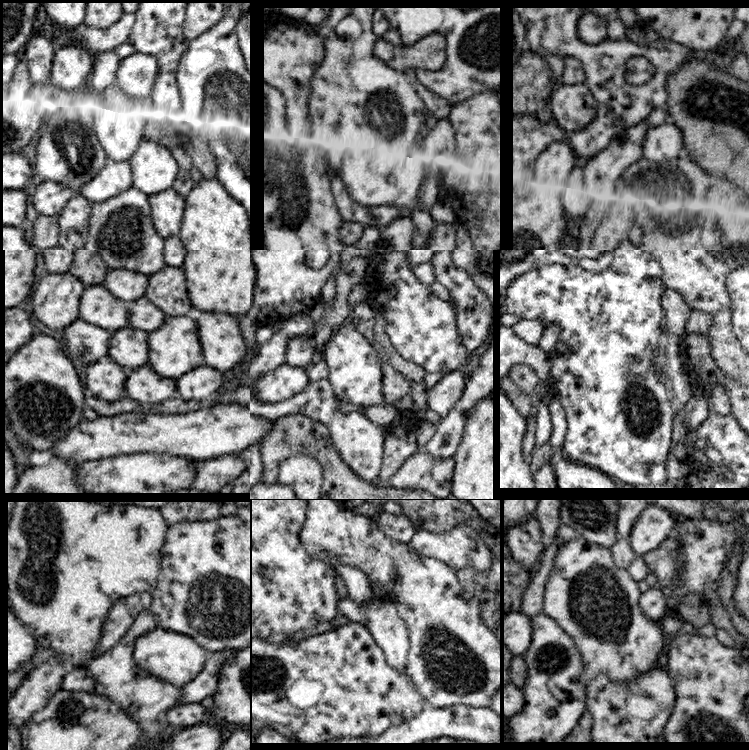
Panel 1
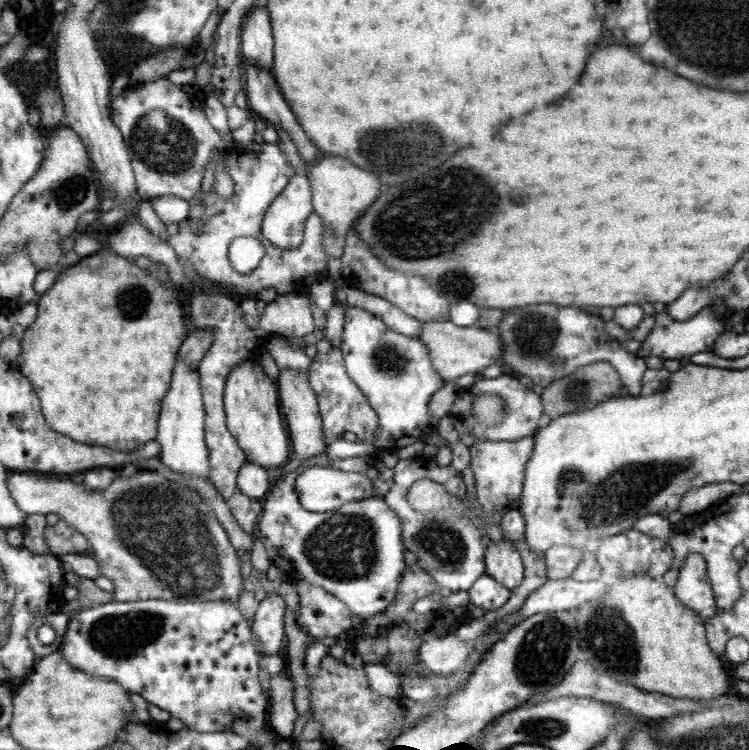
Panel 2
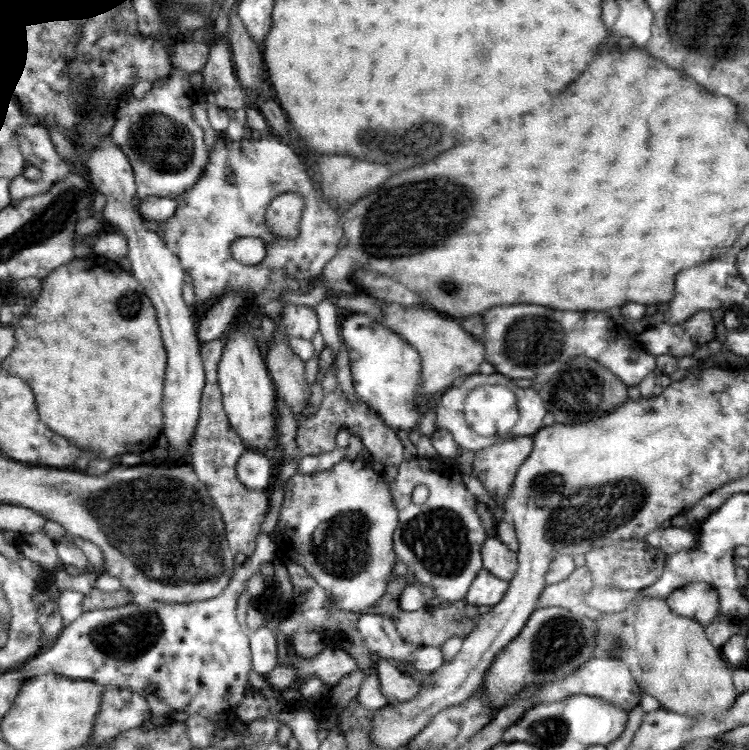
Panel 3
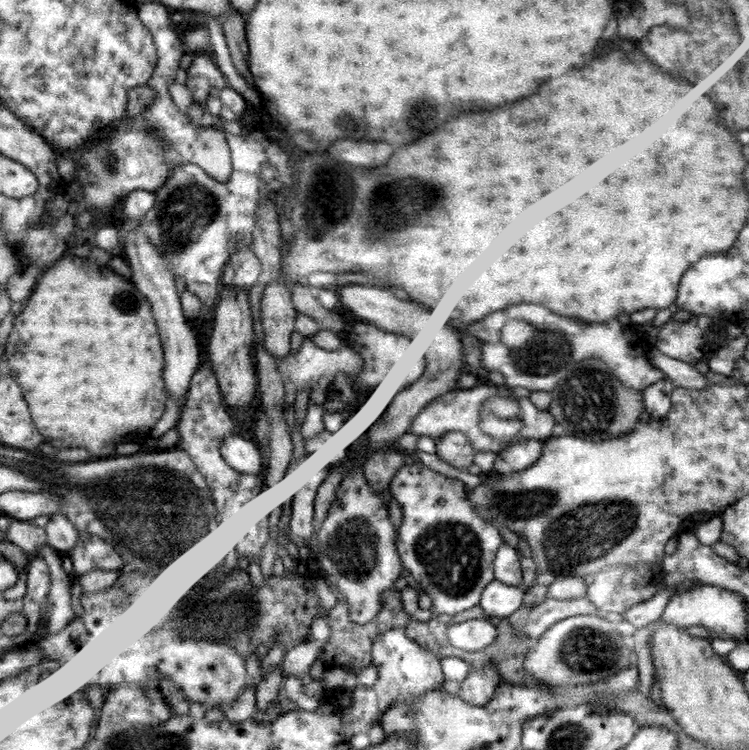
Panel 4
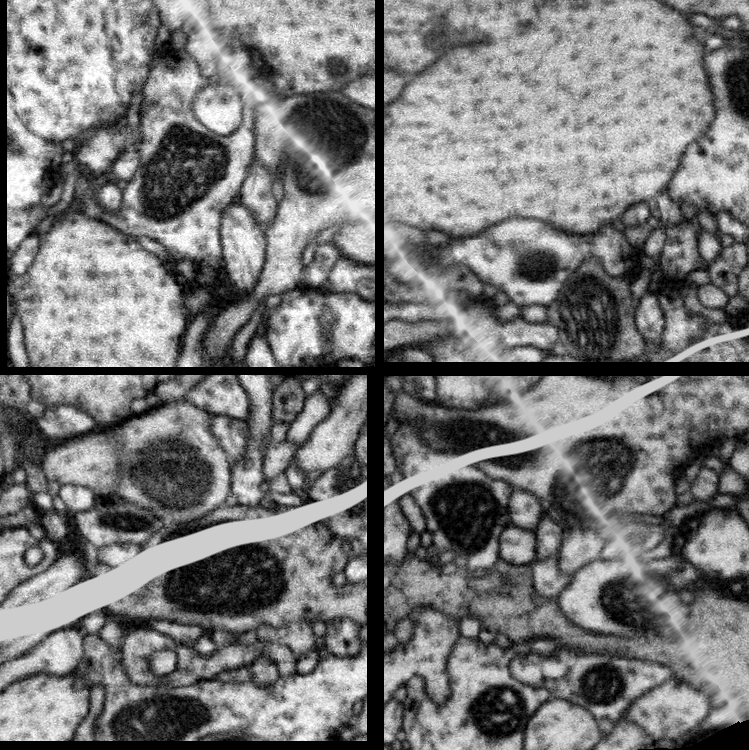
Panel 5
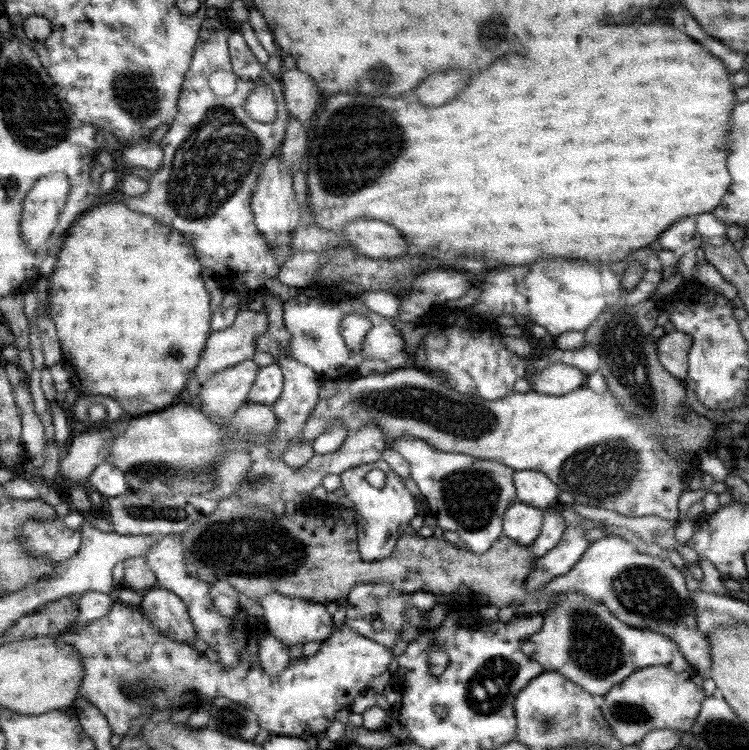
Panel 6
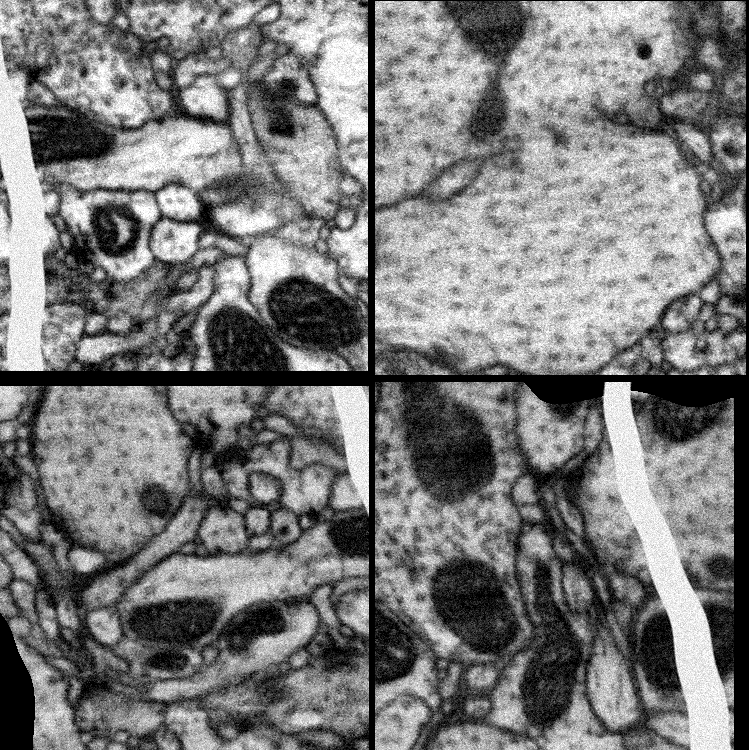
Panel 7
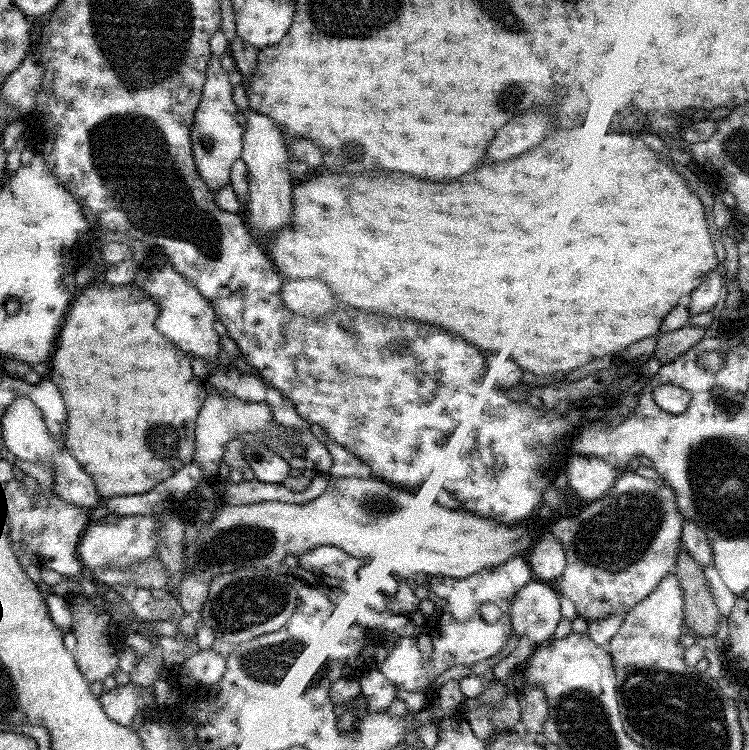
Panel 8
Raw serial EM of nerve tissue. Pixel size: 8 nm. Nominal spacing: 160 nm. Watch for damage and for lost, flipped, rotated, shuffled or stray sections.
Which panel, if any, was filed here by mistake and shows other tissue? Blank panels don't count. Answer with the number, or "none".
1

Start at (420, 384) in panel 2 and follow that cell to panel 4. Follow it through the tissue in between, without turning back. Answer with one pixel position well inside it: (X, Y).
(385, 355)

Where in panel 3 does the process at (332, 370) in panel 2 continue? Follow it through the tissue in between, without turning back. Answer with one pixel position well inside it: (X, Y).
(315, 435)

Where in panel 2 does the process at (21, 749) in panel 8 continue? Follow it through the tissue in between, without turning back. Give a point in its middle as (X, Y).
(59, 712)

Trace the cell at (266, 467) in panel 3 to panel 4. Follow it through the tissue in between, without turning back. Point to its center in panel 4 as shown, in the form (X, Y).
(240, 453)

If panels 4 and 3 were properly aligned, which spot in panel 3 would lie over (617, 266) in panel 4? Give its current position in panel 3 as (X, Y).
(610, 259)

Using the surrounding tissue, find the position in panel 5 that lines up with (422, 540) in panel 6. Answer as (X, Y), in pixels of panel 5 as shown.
(417, 565)

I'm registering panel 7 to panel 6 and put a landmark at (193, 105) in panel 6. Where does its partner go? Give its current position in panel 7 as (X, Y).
(532, 620)

